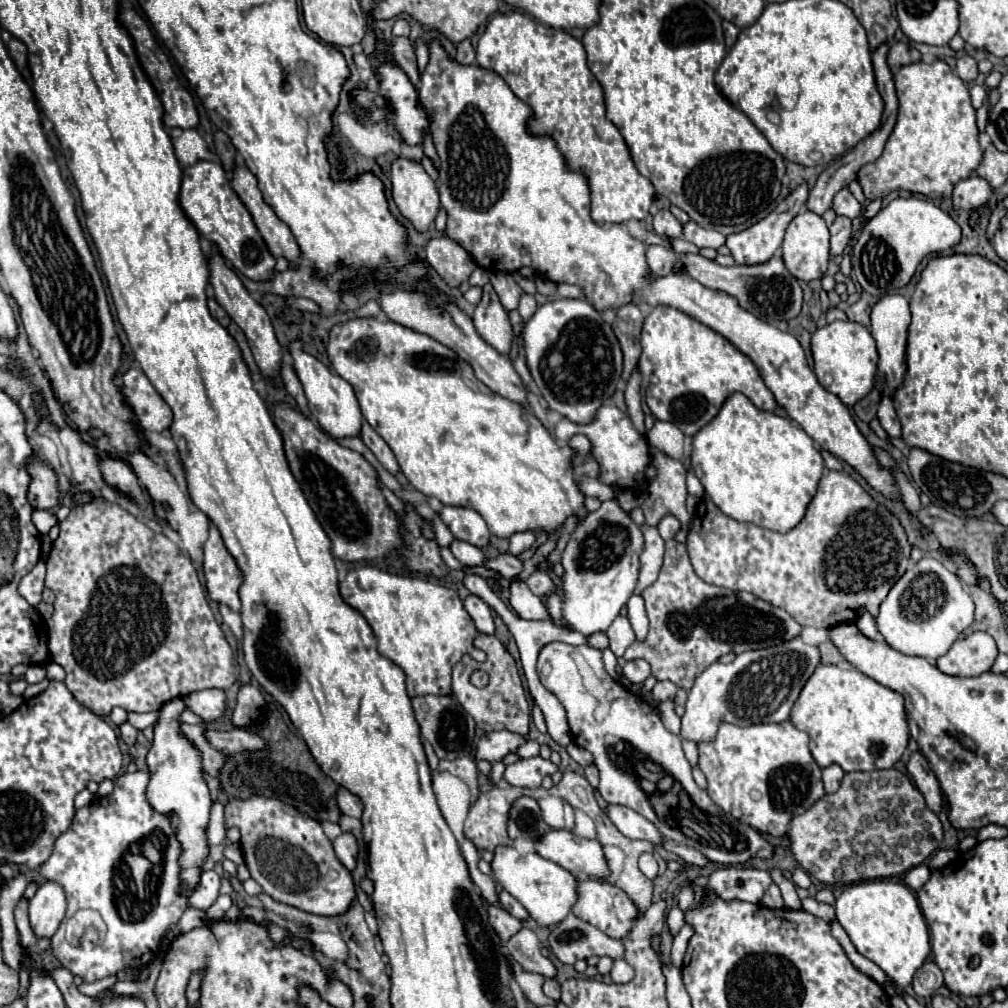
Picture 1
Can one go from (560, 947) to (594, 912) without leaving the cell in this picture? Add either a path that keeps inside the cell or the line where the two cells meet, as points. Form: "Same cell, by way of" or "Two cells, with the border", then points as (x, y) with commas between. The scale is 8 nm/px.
Two cells, with the border (572, 912), (576, 917), (587, 921), (596, 929), (600, 929), (608, 937), (623, 940)

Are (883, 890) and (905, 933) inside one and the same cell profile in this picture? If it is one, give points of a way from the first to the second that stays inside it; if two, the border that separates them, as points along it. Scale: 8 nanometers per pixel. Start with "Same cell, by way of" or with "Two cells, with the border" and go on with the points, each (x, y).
Same cell, by way of (879, 912)

